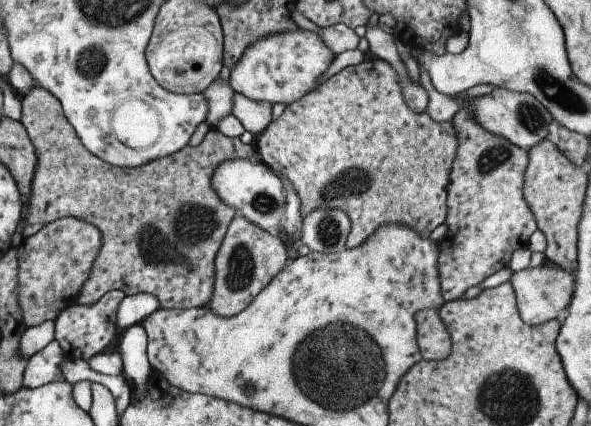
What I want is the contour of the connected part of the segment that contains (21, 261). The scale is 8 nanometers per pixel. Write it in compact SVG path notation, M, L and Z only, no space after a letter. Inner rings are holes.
M74 217L59 218L42 227L35 235L24 238L23 243L16 247L18 259L16 301L26 327L38 326L47 320L54 321L67 306L75 303L81 286L89 277L101 244L102 235L99 228L85 220Z

